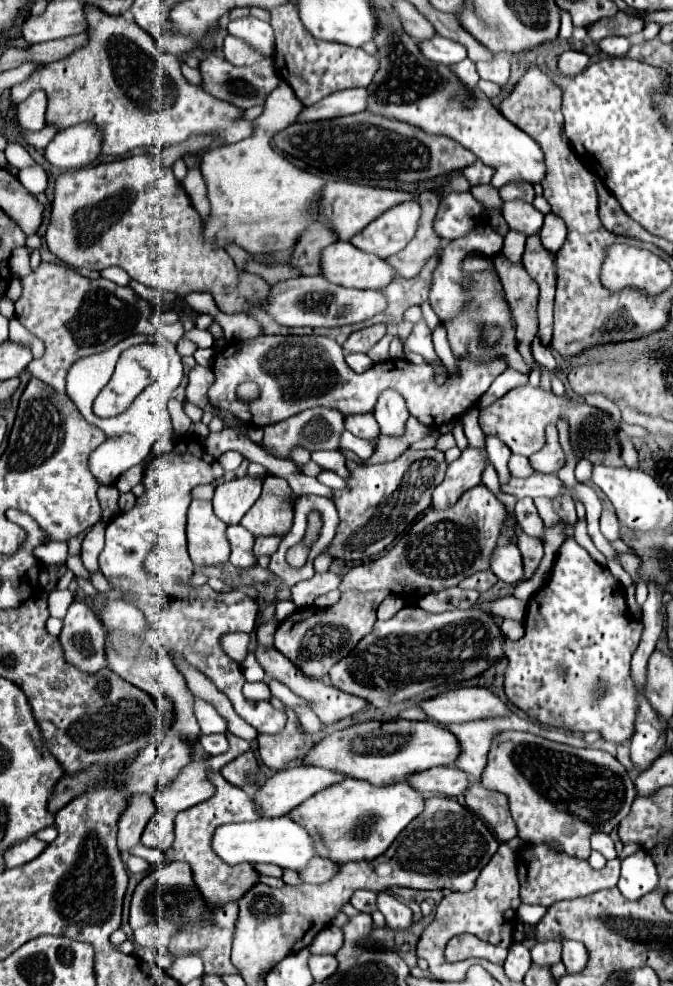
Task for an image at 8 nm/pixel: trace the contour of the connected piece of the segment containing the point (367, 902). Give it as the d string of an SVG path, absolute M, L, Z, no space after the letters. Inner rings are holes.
M356 891L350 899L350 903L358 909L358 911L364 911L364 913L372 914L378 909L378 893L374 891Z

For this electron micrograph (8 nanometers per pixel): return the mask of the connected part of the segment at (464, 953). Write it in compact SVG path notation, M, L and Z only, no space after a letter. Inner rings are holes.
M458 935L446 945L448 961L462 961L462 959L470 959L470 957L480 957L480 959L488 959L492 963L502 965L506 955L508 955L508 949L484 943L476 937L470 937L470 935L466 935L466 937Z

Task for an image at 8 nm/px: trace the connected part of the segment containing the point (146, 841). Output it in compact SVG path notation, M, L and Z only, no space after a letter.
M156 813L148 821L148 825L142 833L142 845L160 849L164 853L172 847L172 843L174 843L174 819L168 815Z

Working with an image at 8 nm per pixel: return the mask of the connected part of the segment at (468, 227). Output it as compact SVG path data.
M450 193L438 207L434 229L446 241L460 239L462 235L468 235L468 231L472 231L474 219L482 215L484 209L472 197L472 193Z

